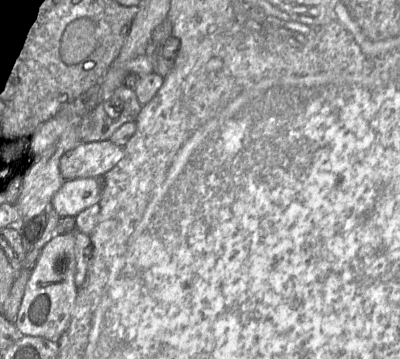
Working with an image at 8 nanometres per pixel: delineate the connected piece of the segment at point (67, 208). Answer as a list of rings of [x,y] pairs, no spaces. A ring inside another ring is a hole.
[[[77,178],[65,180],[53,196],[50,207],[60,217],[76,217],[86,208],[98,204],[102,178]]]

